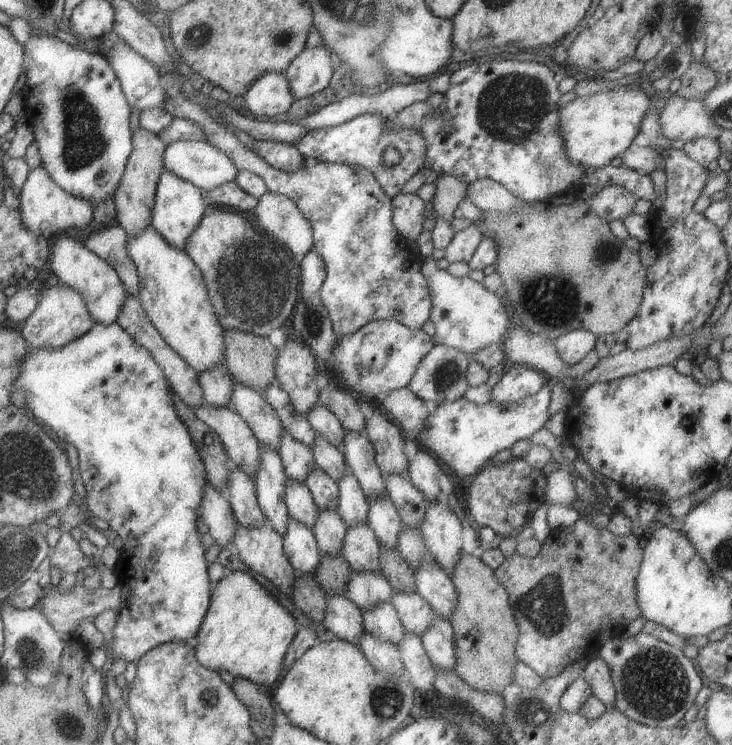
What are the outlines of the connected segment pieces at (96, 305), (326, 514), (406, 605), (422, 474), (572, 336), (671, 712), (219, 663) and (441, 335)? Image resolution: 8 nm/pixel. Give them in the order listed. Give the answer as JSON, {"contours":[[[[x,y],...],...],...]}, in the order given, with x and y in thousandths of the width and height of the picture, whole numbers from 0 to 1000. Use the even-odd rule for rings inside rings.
{"contours":[[[[81,317],[75,322],[75,328],[70,333],[67,354],[81,379],[96,384],[111,397],[122,424],[127,427],[130,434],[148,436],[160,432],[163,416],[165,416],[175,395],[168,380],[163,376],[163,370],[149,354],[127,338],[122,338],[115,328],[93,317]]],[[[439,685],[433,686],[433,698],[428,703],[428,717],[436,738],[449,746],[466,744],[469,733],[469,719],[474,714],[474,707],[460,686]]],[[[537,793],[533,809],[542,821],[552,848],[561,848],[572,856],[594,832],[593,819],[570,797],[570,793]]],[[[553,589],[551,607],[556,615],[556,642],[582,674],[598,671],[601,655],[598,650],[602,630],[597,617],[586,609],[586,604],[575,601],[567,589]]],[[[788,442],[780,446],[766,447],[764,454],[754,456],[757,472],[776,490],[794,486],[802,474],[811,467],[814,451],[805,444]]],[[[873,848],[857,856],[828,858],[818,870],[818,883],[829,891],[833,902],[840,926],[839,949],[854,958],[859,966],[887,976],[915,979],[923,974],[922,972],[933,964],[933,958],[947,945],[949,933],[960,921],[952,897],[947,894],[944,885],[933,878],[933,870],[903,862],[881,848]]],[[[318,766],[294,784],[277,835],[266,851],[266,883],[280,897],[306,899],[367,928],[384,901],[389,872],[407,846],[404,832],[337,768]]],[[[589,344],[577,346],[574,364],[586,387],[589,416],[585,427],[594,438],[593,455],[613,467],[624,467],[641,482],[646,472],[663,467],[668,462],[684,466],[695,448],[694,413],[684,408],[682,392],[669,392],[656,379],[641,372],[622,372],[608,361],[594,357]]]]}

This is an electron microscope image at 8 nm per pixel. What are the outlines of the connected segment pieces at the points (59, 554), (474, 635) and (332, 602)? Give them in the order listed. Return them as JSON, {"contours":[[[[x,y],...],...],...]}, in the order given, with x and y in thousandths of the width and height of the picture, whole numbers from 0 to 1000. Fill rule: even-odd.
{"contours":[[[[85,715],[78,730],[67,740],[68,758],[78,762],[82,769],[105,769],[111,764],[126,761],[124,748],[113,745],[108,730],[94,715]]],[[[630,740],[624,746],[624,757],[615,777],[624,795],[624,811],[613,830],[622,864],[622,903],[646,926],[684,934],[687,923],[701,917],[701,894],[706,891],[704,863],[708,840],[695,813],[694,795],[679,781],[675,765],[671,765],[654,748],[635,740]]],[[[444,799],[444,830],[440,839],[451,851],[455,851],[463,859],[471,859],[477,864],[490,867],[490,854],[497,847],[493,820],[473,800]]]]}

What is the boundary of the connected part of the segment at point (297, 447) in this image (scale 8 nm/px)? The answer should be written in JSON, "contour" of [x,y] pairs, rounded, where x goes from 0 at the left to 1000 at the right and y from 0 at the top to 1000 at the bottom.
{"contour":[[[389,576],[381,585],[381,604],[377,608],[384,616],[392,642],[406,644],[408,650],[415,650],[422,631],[432,627],[425,603],[414,599],[411,593],[400,591]]]}

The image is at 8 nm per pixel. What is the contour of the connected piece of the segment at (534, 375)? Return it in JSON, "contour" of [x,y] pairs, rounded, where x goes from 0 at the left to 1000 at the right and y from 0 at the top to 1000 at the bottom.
{"contour":[[[717,490],[698,494],[684,505],[684,509],[672,519],[672,538],[679,541],[701,541],[720,530],[731,529],[747,509],[740,498]]]}

